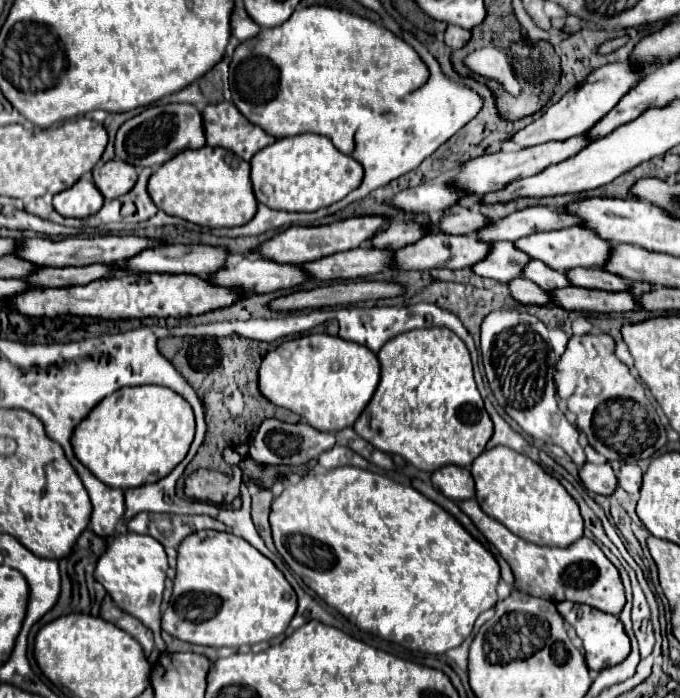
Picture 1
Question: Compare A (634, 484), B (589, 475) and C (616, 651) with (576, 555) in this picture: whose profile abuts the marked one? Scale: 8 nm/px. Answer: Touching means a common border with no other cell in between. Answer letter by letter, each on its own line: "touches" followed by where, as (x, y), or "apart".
A: apart
B: apart
C: touches (589, 606)

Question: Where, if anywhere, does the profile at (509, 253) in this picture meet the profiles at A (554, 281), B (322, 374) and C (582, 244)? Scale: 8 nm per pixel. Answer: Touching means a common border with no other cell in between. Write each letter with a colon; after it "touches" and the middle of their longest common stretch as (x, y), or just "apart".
A: touches (524, 267)
B: apart
C: touches (521, 250)

